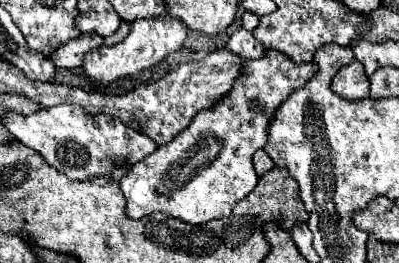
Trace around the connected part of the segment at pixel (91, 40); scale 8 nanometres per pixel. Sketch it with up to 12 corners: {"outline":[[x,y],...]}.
{"outline":[[122,21],[110,37],[80,35],[54,53],[58,67],[78,67],[82,55],[94,47],[116,45],[130,31]]}

